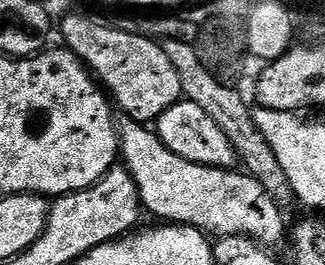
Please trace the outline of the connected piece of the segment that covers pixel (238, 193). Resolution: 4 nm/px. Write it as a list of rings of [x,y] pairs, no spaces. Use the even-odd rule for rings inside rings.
[[[125,118],[120,121],[119,139],[119,156],[135,178],[141,207],[148,215],[150,212],[158,216],[158,221],[200,228],[217,238],[250,236],[266,246],[274,246],[284,236],[286,239],[287,224],[285,228],[282,205],[273,200],[269,191],[253,176],[241,170],[208,168],[187,162],[187,158],[179,158],[179,154],[171,154],[152,127],[138,124],[136,120]]]

